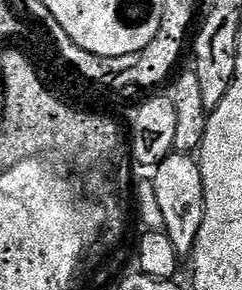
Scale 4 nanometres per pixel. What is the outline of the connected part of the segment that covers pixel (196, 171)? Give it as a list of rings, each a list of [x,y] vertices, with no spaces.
[[[172,151],[170,155],[153,169],[152,200],[162,215],[161,227],[178,252],[179,257],[186,258],[193,253],[194,243],[200,234],[206,209],[206,191],[200,166],[193,155]]]

